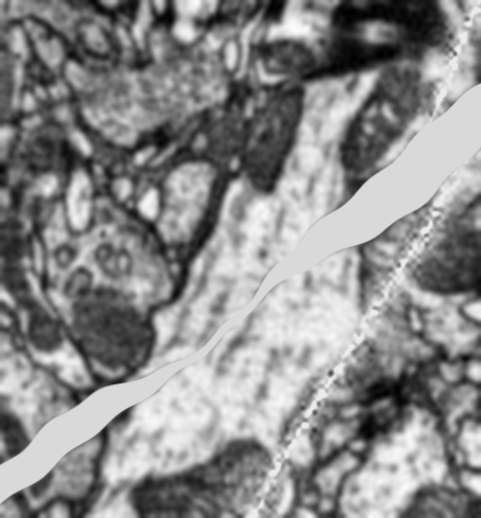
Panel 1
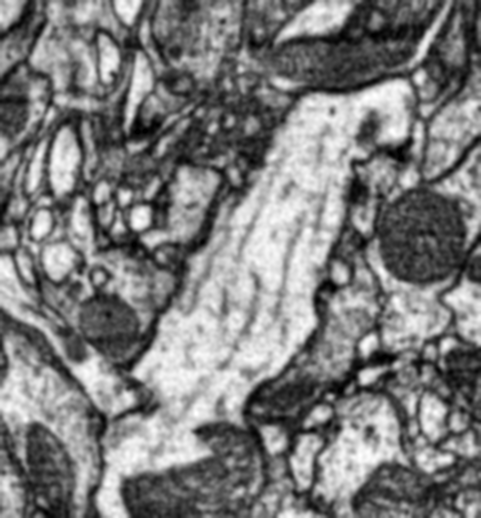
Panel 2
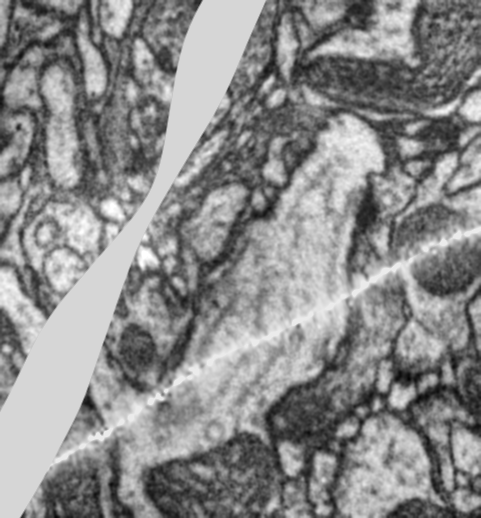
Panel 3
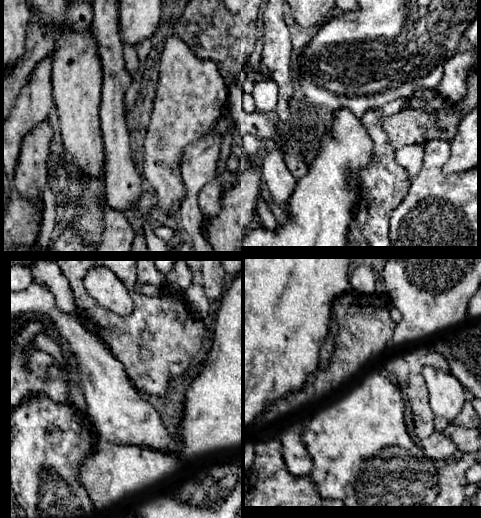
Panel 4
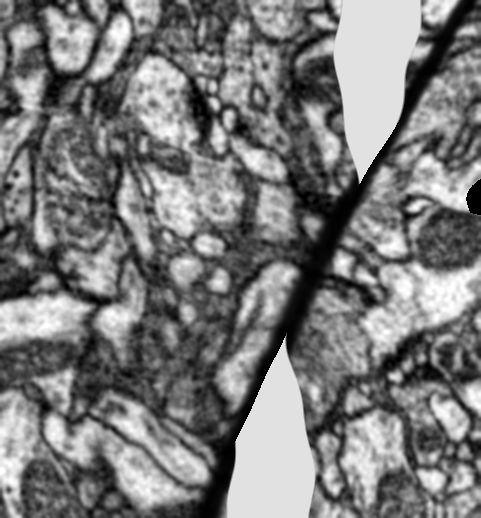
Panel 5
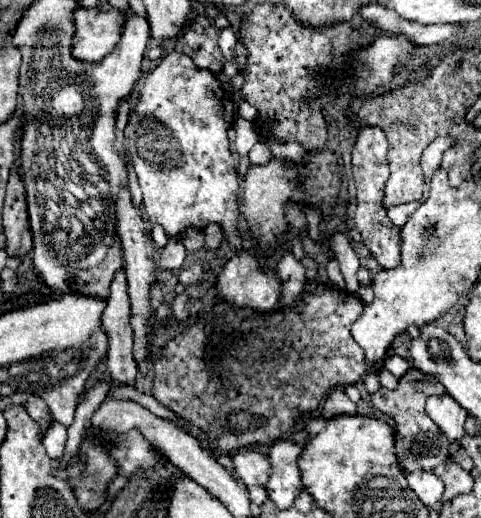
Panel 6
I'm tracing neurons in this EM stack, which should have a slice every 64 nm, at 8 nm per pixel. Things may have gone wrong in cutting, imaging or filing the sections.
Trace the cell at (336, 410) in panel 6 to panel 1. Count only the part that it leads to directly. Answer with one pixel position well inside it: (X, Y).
(333, 440)

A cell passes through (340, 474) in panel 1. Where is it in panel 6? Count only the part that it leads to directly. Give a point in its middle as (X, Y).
(285, 484)

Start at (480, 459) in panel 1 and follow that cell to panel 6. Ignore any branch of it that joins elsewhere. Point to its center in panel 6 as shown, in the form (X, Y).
(450, 416)

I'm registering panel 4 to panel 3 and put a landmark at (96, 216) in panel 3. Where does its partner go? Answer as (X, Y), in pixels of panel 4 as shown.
(124, 219)

